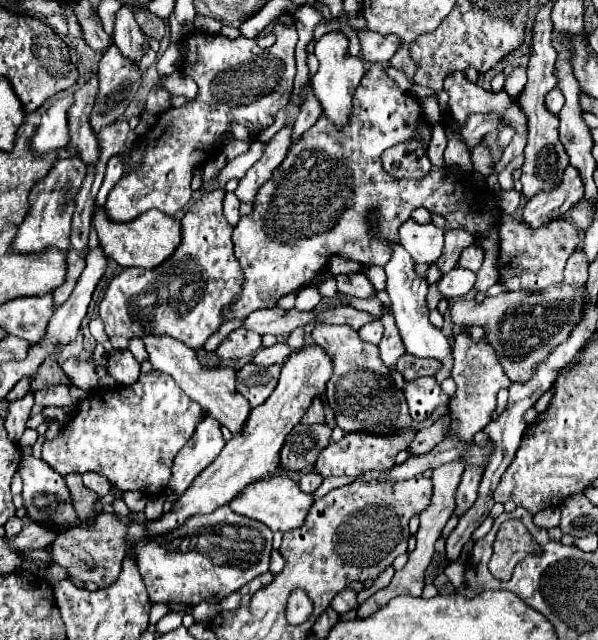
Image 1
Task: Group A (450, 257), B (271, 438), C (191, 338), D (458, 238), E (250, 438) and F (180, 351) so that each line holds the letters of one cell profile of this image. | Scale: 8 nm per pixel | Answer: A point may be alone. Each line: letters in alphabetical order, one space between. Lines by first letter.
A D
B E
C
F

